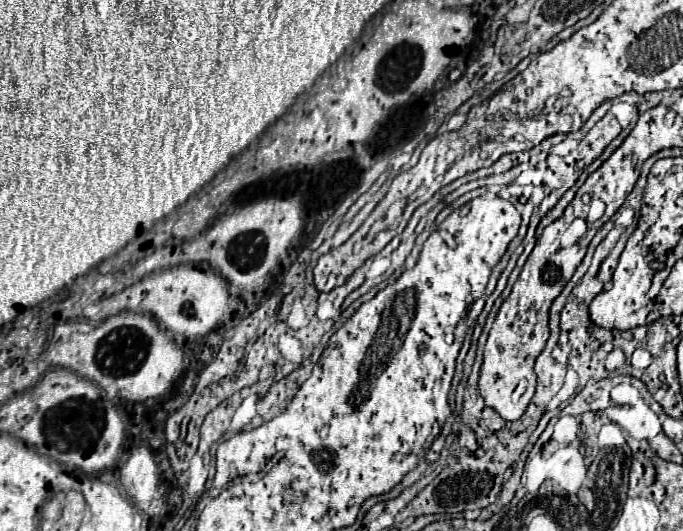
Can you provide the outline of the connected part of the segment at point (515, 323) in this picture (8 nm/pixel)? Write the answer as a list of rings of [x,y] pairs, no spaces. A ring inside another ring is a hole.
[[[518,312],[518,316],[512,316],[512,322],[506,326],[494,322],[494,328],[490,330],[488,342],[484,346],[484,364],[478,386],[484,402],[494,408],[504,420],[518,420],[526,412],[536,388],[534,362],[544,350],[546,340],[548,326],[540,326],[540,320],[530,320],[526,314],[520,316]]]

